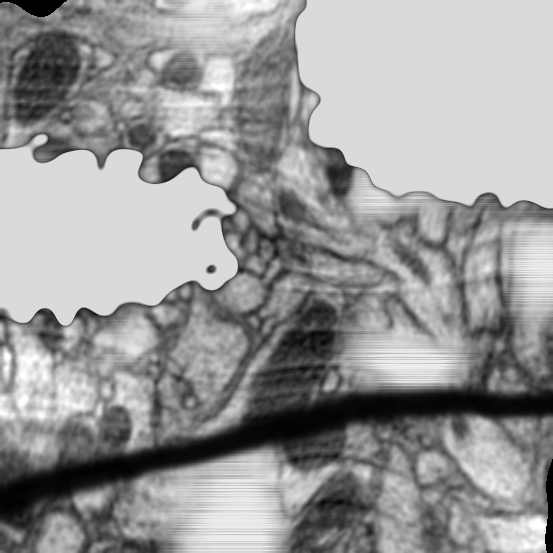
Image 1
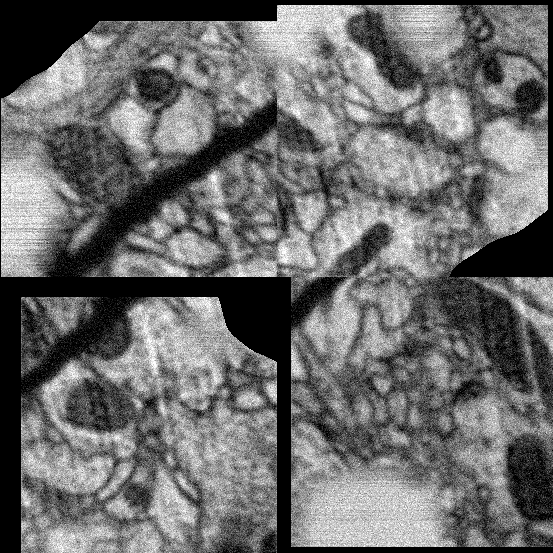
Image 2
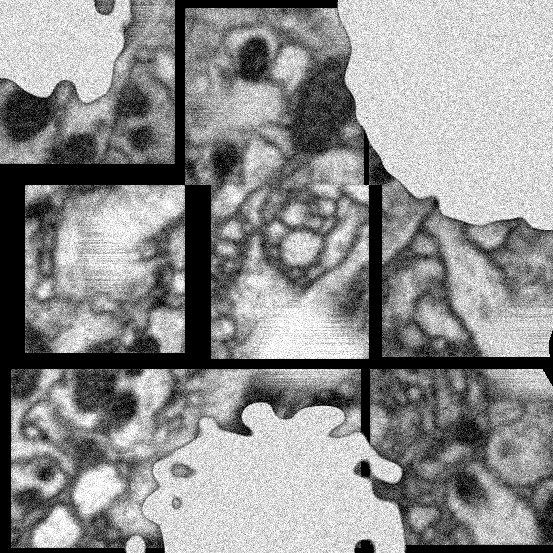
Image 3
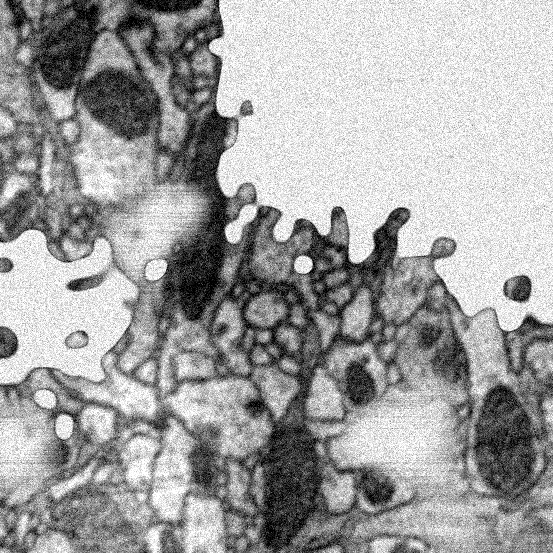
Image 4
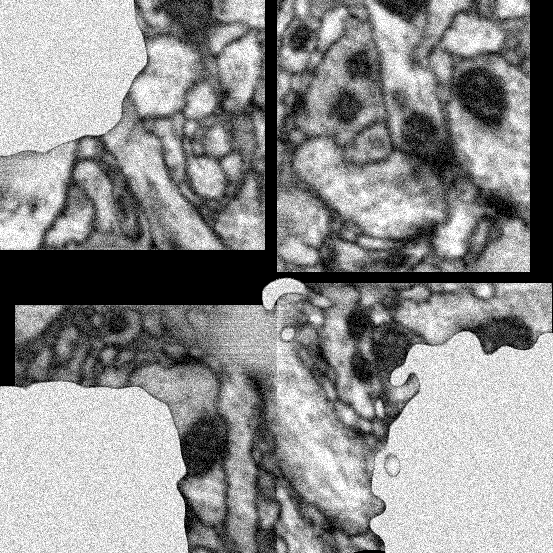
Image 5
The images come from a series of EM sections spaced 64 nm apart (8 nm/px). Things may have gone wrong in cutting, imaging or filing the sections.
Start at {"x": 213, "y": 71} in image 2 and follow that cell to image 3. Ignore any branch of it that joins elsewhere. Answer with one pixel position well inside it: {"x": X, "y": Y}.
{"x": 219, "y": 67}

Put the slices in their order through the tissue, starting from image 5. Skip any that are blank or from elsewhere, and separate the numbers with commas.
5, 3, 4, 1, 2

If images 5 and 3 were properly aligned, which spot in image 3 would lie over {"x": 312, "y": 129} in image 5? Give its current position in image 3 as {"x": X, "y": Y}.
{"x": 167, "y": 158}

